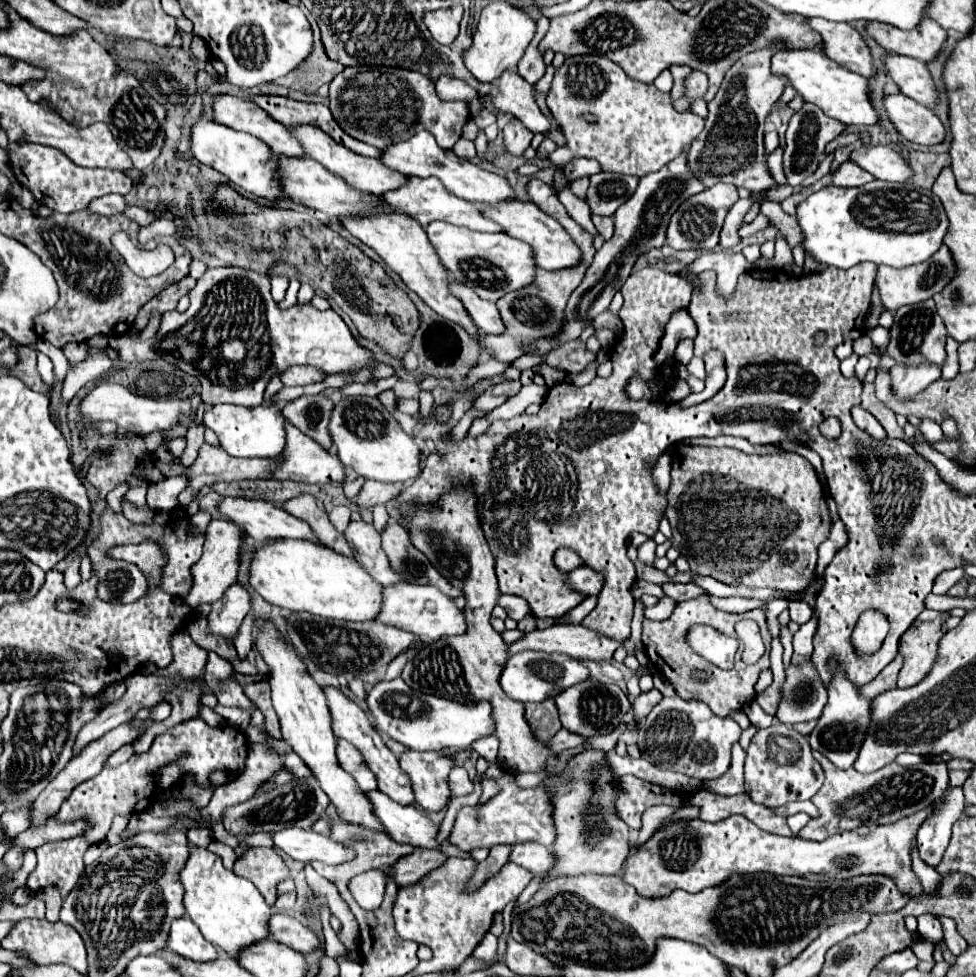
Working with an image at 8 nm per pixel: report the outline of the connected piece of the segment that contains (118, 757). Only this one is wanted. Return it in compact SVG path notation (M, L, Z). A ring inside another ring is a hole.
M124 745L124 747L120 747L116 753L112 753L112 757L108 759L106 767L112 767L112 765L116 767L116 765L120 765L120 763L128 761L132 755L134 755L134 749L132 749L132 745Z

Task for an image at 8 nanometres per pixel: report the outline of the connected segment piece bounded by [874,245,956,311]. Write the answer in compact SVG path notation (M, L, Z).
M946 245L940 247L940 251L936 255L932 255L932 259L912 265L912 267L904 267L904 269L894 269L894 267L878 267L876 271L876 279L874 285L880 293L880 301L884 305L884 309L888 311L896 311L904 305L914 305L920 301L930 299L934 293L940 293L944 289L944 283L948 283L952 279L952 271L956 271L952 255L948 251Z

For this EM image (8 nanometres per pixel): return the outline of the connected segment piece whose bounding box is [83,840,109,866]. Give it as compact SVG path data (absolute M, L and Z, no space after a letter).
M104 840L103 842L95 843L91 845L84 855L84 863L86 866L98 861L102 852L108 847L108 842Z

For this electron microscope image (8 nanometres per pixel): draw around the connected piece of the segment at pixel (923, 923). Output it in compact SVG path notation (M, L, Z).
M926 913L926 915L920 915L918 917L918 933L926 939L926 941L932 941L932 943L938 943L942 939L942 925L940 921Z

